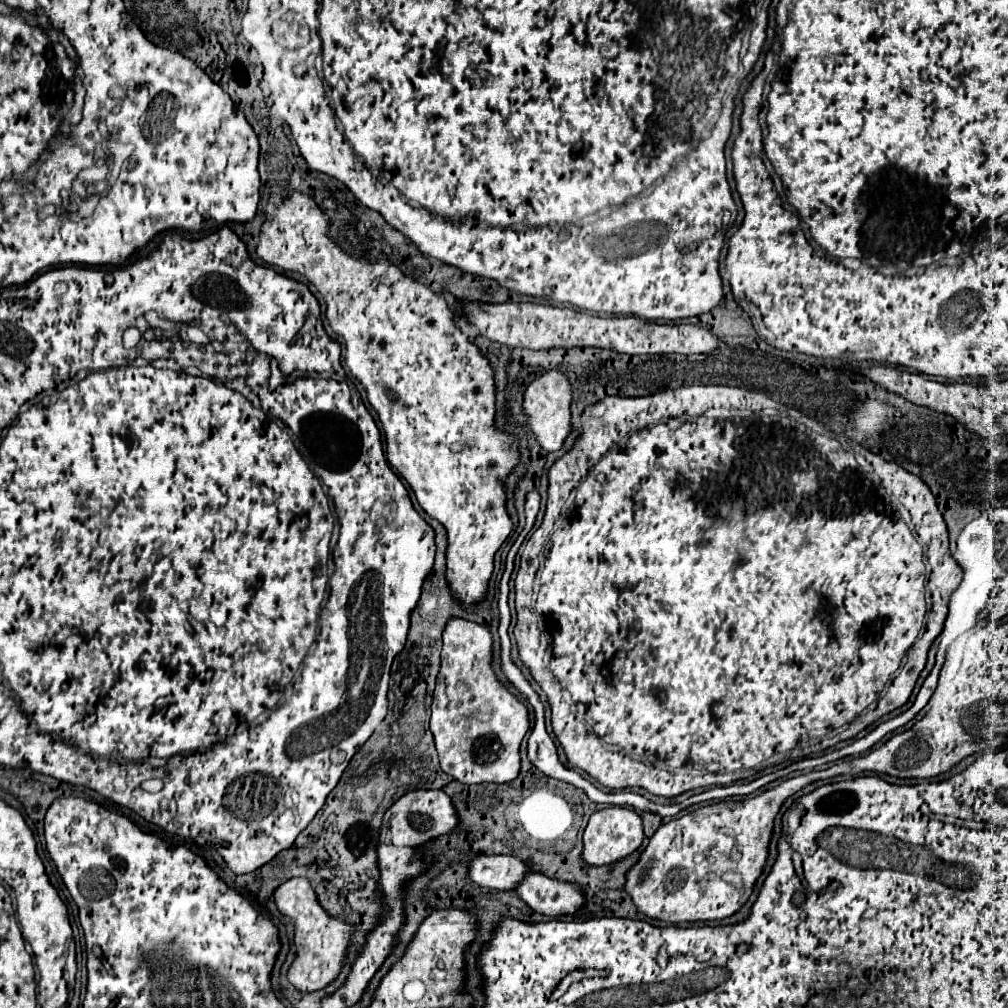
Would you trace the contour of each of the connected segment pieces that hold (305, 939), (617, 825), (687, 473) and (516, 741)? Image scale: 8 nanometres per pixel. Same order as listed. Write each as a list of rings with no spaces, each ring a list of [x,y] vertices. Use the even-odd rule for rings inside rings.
[[[290,878],[284,884],[280,884],[274,890],[274,904],[278,912],[292,920],[294,924],[294,944],[296,944],[296,956],[294,962],[288,968],[288,982],[298,988],[300,992],[312,992],[320,990],[326,984],[330,984],[336,974],[340,972],[340,966],[344,962],[346,944],[352,928],[340,920],[330,918],[322,906],[316,900],[316,892],[312,890],[310,882],[306,878]]]
[[[608,806],[604,810],[598,810],[590,816],[588,826],[584,830],[584,850],[582,850],[582,860],[598,866],[598,862],[610,862],[610,860],[620,860],[622,856],[634,852],[644,838],[642,832],[642,820],[632,808],[622,808],[622,806]]]
[[[691,385],[678,390],[667,388],[642,398],[610,396],[584,408],[580,422],[582,434],[548,470],[545,515],[540,528],[525,543],[520,572],[515,579],[517,622],[514,636],[518,656],[548,696],[552,728],[566,752],[568,764],[584,770],[606,788],[620,790],[638,786],[650,794],[670,798],[686,790],[732,784],[748,778],[770,766],[762,762],[782,760],[782,754],[792,752],[794,746],[798,746],[796,758],[822,752],[842,740],[854,738],[866,726],[908,702],[932,645],[930,638],[922,638],[920,644],[914,643],[926,614],[925,585],[931,573],[930,566],[930,590],[934,600],[940,598],[940,606],[946,604],[946,598],[942,596],[950,596],[963,577],[961,567],[948,552],[948,530],[936,506],[936,498],[918,476],[894,462],[882,460],[878,454],[872,454],[844,434],[830,432],[822,422],[739,386]],[[694,434],[700,438],[714,438],[714,442],[728,442],[728,446],[694,448],[694,440],[690,440]],[[610,448],[620,448],[620,460],[610,460]],[[652,460],[654,464],[628,466],[628,462]],[[578,498],[586,498],[586,510],[584,504],[578,508]],[[904,506],[912,516],[918,540],[926,546],[918,544],[910,532],[910,518]],[[551,642],[572,642],[572,654],[568,656],[566,646],[562,646],[562,654],[566,656],[552,656],[548,646]]]
[[[450,618],[442,636],[442,668],[436,678],[430,716],[440,766],[462,784],[510,782],[520,772],[518,748],[530,726],[528,708],[492,672],[492,636],[488,626]]]

